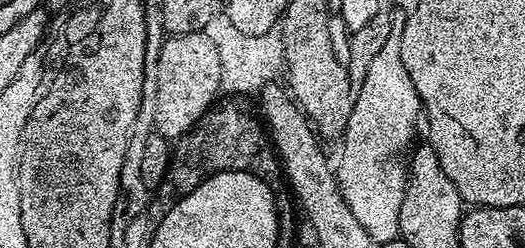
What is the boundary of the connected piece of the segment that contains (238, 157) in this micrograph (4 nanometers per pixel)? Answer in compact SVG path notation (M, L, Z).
M218 99L214 101L212 107L182 137L176 138L169 158L167 181L168 184L171 183L178 189L176 191L178 194L184 195L195 191L195 187L199 187L199 183L203 183L211 175L223 171L247 171L251 175L263 179L263 183L267 183L267 187L271 187L273 194L281 195L281 192L286 192L287 182L283 176L282 165L277 156L277 151L274 149L273 142L270 140L266 126L263 124L262 118L255 112L255 109L255 114L253 114L252 107L244 105L241 101L244 100Z

